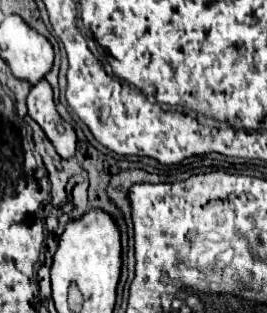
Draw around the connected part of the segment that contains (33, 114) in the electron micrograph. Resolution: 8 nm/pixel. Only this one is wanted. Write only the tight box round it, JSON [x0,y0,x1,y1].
[28,80,76,160]

